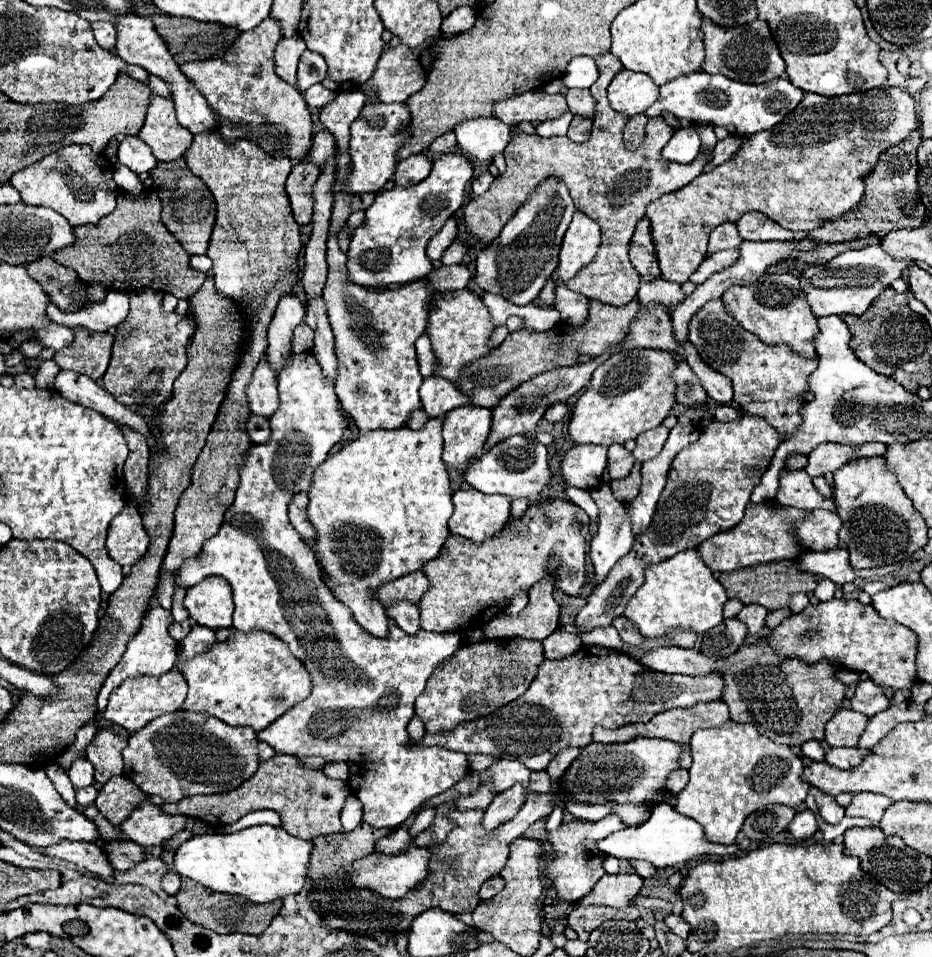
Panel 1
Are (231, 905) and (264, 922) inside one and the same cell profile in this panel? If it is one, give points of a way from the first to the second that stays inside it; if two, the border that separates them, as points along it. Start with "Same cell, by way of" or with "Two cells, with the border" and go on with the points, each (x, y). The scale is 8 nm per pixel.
Same cell, by way of (249, 910)

